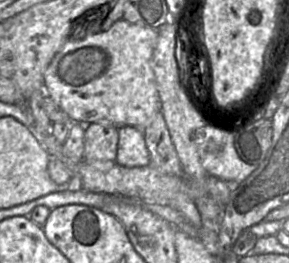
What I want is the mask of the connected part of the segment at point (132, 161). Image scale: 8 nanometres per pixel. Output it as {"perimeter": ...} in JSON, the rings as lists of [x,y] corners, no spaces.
{"perimeter":[[[134,126],[119,127],[115,162],[129,168],[150,165],[150,154],[142,129]]]}

